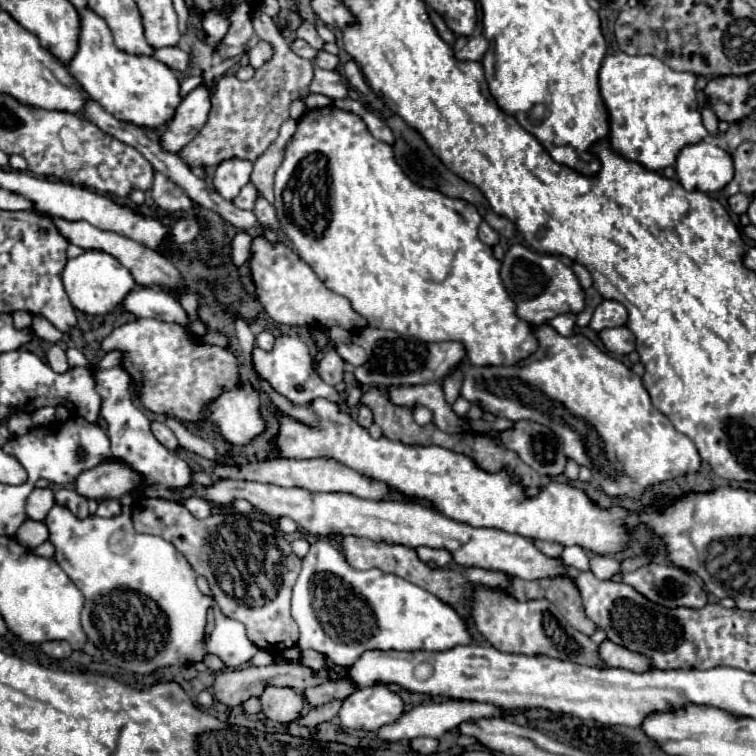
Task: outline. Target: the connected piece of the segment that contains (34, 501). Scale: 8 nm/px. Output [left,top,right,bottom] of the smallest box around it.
[26,489,54,521]

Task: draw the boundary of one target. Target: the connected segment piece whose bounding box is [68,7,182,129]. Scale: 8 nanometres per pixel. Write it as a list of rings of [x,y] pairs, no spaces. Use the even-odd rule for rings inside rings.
[[[92,9],[80,11],[80,33],[78,33],[78,51],[68,63],[72,77],[88,93],[90,99],[100,103],[104,111],[136,123],[140,127],[156,129],[172,119],[176,107],[180,105],[180,83],[170,67],[156,61],[154,57],[130,55],[120,51],[114,41],[106,21],[96,15]]]

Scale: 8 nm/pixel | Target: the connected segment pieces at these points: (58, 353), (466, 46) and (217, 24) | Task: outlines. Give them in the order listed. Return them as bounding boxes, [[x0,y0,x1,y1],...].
[[48,345,70,373],[454,35,488,61],[200,11,228,49]]

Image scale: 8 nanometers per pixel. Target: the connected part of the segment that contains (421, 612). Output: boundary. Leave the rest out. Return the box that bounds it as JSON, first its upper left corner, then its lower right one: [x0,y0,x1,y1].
[292,539,472,667]

